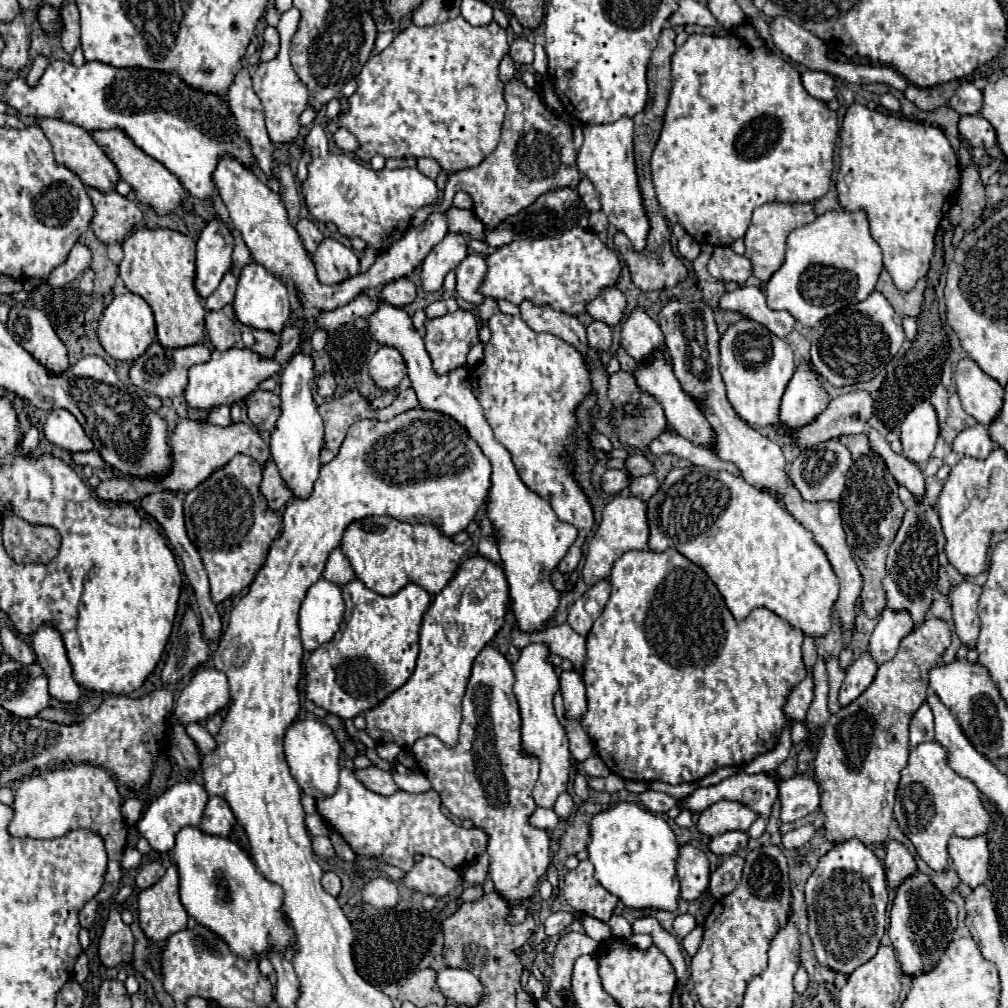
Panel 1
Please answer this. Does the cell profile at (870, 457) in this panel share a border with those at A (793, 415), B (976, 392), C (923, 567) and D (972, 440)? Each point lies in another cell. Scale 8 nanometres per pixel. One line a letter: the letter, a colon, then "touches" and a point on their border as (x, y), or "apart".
A: apart
B: apart
C: touches (886, 559)
D: apart

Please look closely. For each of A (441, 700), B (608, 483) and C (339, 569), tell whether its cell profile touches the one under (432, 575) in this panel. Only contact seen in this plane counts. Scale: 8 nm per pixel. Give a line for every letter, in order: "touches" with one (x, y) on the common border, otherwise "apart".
A: touches (449, 580)
B: apart
C: touches (348, 560)

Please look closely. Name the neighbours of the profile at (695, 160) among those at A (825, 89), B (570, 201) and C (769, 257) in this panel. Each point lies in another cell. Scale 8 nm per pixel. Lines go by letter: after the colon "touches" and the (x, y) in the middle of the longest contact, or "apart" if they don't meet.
A: touches (807, 91)
B: apart
C: touches (771, 202)

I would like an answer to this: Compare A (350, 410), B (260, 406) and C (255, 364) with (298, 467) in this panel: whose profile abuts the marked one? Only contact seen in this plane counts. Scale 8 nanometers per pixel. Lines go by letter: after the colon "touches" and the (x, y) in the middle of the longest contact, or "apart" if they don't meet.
A: touches (324, 433)
B: touches (280, 411)
C: touches (296, 352)

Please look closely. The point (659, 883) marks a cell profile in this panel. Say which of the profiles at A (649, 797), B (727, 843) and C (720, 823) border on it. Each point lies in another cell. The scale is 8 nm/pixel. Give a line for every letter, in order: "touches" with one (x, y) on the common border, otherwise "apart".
A: touches (648, 809)
B: apart
C: apart

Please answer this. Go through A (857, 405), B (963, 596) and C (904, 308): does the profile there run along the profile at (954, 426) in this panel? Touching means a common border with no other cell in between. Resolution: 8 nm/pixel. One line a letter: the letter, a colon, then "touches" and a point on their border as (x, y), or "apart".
A: apart
B: apart
C: apart

